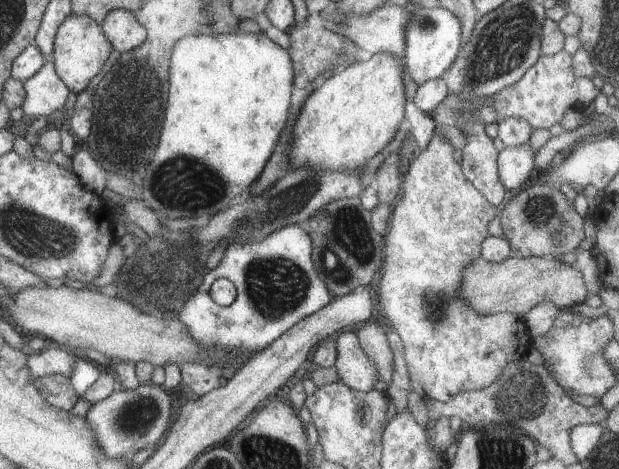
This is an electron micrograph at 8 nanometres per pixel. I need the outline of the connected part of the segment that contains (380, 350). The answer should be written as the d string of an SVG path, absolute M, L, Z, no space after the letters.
M364 323L356 328L359 335L359 343L364 352L379 368L381 378L386 384L390 384L394 372L394 355L387 334L376 323Z

